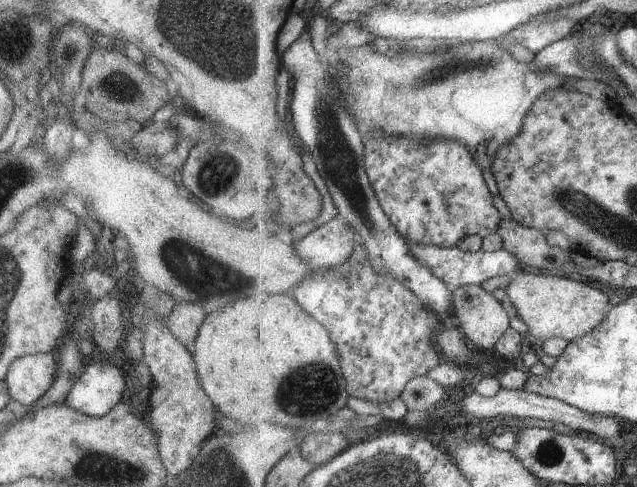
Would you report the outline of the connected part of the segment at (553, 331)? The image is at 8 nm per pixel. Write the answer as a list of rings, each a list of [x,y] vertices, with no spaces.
[[[520,273],[506,287],[506,295],[512,302],[516,313],[529,326],[529,333],[537,339],[545,340],[560,337],[567,342],[591,333],[599,327],[613,305],[603,291],[585,283],[555,275],[533,275]]]

